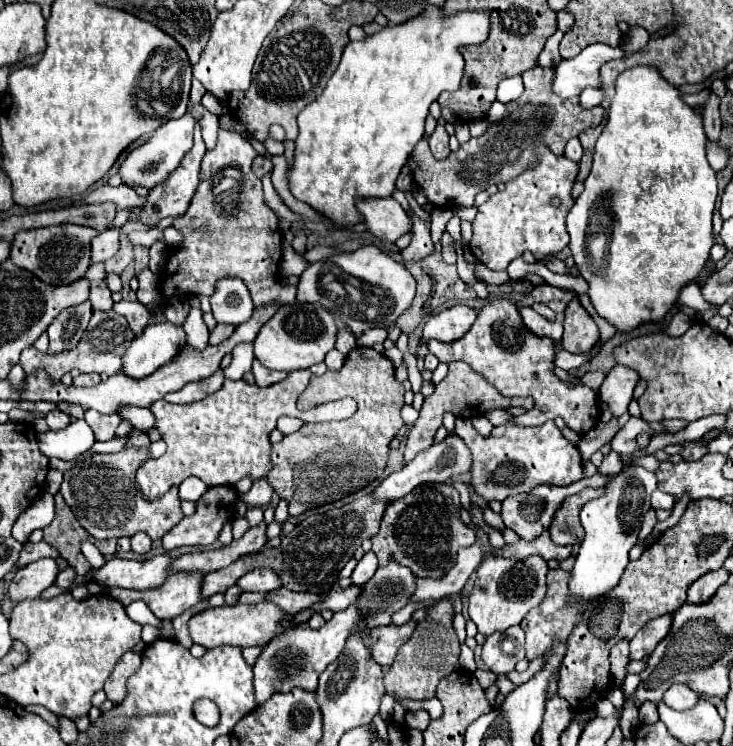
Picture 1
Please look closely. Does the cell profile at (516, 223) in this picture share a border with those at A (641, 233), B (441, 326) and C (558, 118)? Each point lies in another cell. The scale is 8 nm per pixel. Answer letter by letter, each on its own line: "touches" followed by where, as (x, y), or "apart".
A: touches (565, 223)
B: apart
C: touches (536, 159)

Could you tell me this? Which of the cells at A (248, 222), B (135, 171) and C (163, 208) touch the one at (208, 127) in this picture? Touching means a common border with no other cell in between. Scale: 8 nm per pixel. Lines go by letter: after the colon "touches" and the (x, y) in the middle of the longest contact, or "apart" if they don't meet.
A: touches (216, 140)
B: touches (192, 116)
C: touches (201, 135)

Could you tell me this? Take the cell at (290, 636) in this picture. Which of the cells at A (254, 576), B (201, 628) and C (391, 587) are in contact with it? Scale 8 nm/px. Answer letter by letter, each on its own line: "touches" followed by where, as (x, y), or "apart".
A: apart
B: touches (272, 638)
C: touches (362, 615)

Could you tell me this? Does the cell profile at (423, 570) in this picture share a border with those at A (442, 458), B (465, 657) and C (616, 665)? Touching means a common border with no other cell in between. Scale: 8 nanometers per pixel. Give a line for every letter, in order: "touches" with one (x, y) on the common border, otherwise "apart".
A: touches (415, 487)
B: apart
C: apart

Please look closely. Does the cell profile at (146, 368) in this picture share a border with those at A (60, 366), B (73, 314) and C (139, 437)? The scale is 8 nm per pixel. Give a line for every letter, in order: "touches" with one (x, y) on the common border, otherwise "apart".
A: touches (125, 352)
B: apart
C: apart

